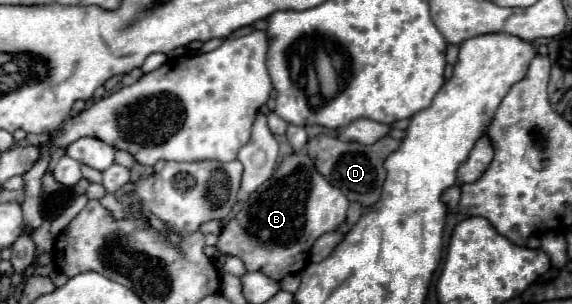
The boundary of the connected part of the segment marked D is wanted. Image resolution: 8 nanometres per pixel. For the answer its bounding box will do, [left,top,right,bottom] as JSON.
[308,134,400,208]

